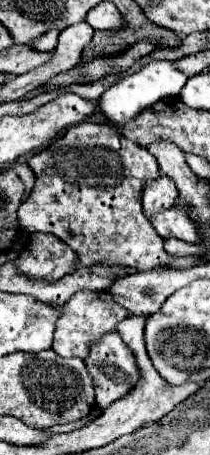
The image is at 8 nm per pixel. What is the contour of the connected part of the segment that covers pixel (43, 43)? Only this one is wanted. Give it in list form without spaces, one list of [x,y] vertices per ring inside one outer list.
[[[47,32],[47,34],[43,34],[39,40],[35,40],[35,44],[31,44],[31,46],[33,46],[33,48],[39,48],[39,50],[43,50],[43,52],[53,50],[53,48],[57,46],[57,36],[59,36],[59,32]]]

